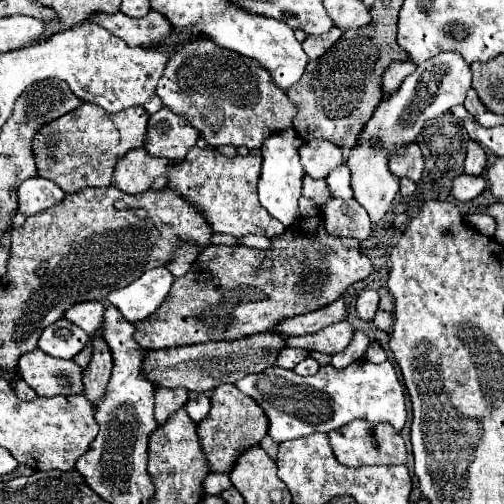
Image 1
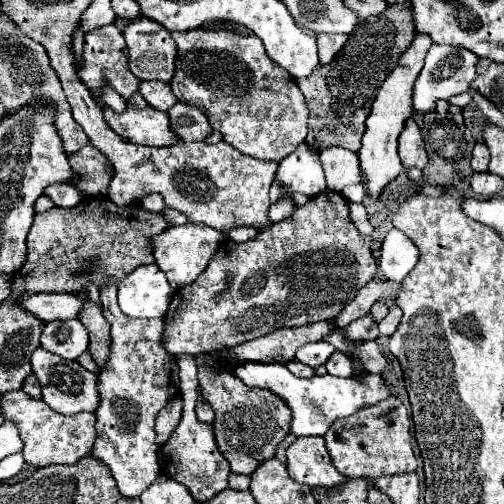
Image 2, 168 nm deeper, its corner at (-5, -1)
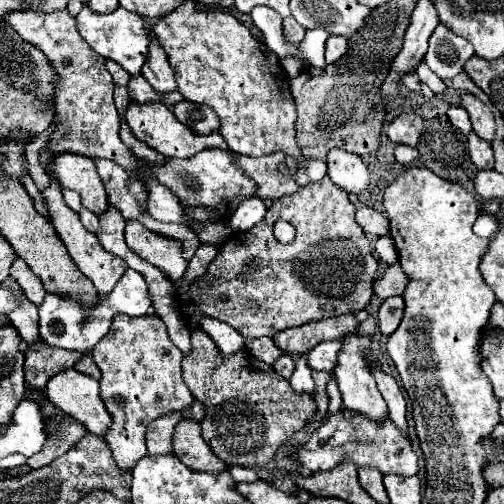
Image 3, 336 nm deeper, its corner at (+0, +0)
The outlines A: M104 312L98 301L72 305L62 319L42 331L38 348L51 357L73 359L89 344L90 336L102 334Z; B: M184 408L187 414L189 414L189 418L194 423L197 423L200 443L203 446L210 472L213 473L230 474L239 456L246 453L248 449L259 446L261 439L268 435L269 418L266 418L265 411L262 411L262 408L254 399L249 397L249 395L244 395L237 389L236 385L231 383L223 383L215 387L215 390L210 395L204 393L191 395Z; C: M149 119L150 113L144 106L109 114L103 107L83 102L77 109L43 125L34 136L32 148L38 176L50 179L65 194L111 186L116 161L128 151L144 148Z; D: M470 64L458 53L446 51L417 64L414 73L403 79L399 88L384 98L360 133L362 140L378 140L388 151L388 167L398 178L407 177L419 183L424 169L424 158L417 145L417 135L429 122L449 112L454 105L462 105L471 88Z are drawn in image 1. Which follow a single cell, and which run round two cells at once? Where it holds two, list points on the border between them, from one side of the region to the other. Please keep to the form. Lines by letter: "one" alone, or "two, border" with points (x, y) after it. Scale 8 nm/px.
A: two, border (63, 318), (74, 322), (90, 335)
B: two, border (209, 395), (210, 408), (198, 424)
C: one
D: two, border (415, 142), (409, 142), (400, 151), (394, 151), (390, 156)

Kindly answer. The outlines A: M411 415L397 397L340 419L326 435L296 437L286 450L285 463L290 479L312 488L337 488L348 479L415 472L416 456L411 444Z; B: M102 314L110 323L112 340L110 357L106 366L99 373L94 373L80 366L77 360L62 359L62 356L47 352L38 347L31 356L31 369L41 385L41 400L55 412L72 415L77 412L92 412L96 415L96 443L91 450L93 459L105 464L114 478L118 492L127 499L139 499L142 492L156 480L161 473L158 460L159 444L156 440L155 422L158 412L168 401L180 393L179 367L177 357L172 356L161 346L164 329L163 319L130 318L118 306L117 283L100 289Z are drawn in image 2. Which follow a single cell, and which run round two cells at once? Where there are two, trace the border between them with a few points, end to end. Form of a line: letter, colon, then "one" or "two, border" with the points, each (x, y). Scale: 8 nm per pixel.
A: two, border (323, 437), (331, 463), (349, 478)
B: two, border (97, 373), (96, 389), (98, 392), (98, 403), (95, 412)

